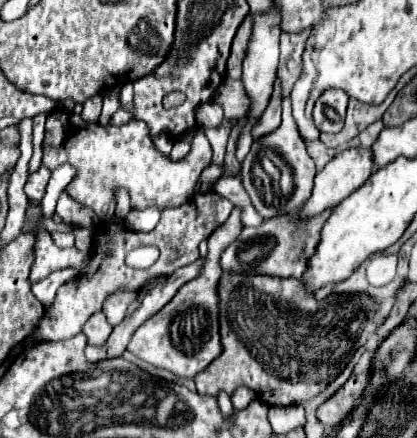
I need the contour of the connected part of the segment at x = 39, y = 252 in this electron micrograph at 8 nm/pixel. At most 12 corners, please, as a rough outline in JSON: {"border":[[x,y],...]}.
{"border":[[46,228],[30,230],[34,264],[30,284],[64,268],[80,274],[90,251],[58,248]]}

